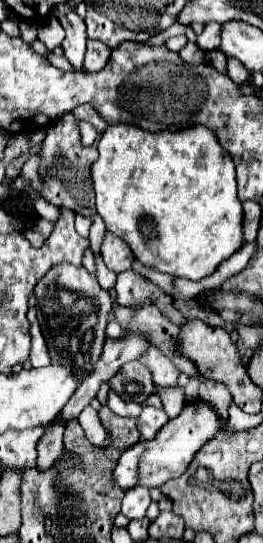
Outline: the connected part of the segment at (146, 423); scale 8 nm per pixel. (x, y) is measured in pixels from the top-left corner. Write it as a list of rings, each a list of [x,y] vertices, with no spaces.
[[[144,406],[142,414],[138,416],[138,430],[144,440],[152,440],[156,432],[168,422],[168,414],[164,408],[154,408],[154,406]]]

